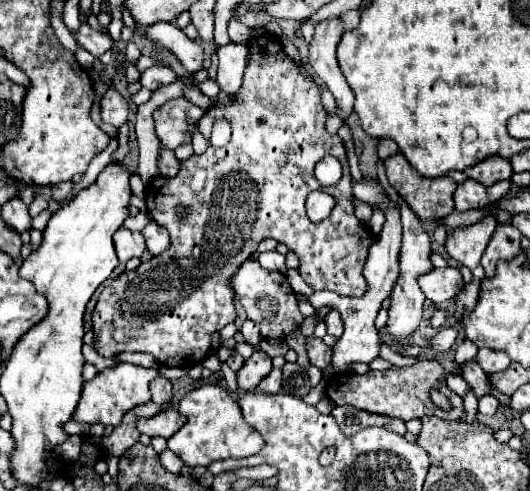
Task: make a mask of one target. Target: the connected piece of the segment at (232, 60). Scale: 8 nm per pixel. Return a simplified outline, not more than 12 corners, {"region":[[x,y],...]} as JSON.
{"region":[[248,44],[218,48],[220,94],[216,106],[230,102],[242,86]]}

